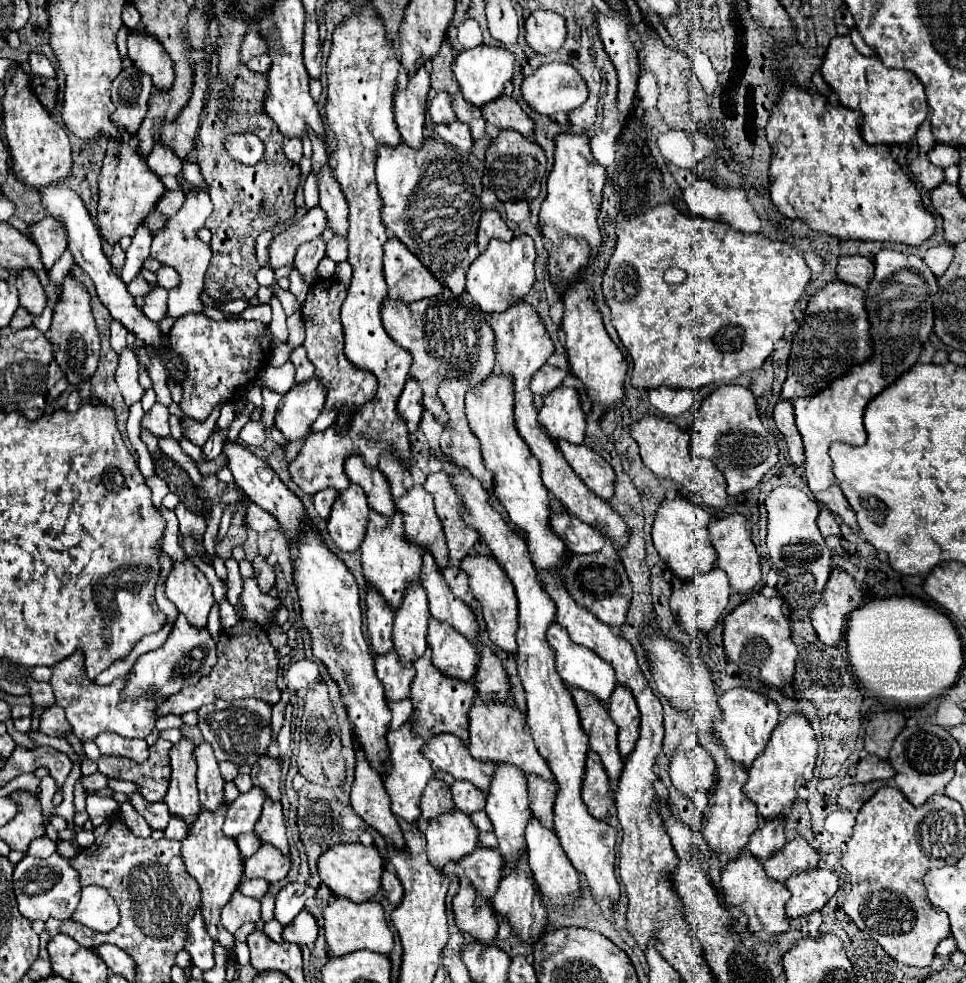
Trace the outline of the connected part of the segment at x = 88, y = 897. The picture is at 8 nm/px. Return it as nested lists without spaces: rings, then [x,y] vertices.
[[[90,885],[82,889],[82,899],[72,919],[94,931],[110,933],[118,925],[118,905],[104,887]]]

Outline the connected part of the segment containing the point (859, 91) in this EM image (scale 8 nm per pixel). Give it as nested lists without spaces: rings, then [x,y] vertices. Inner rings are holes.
[[[838,35],[830,41],[822,63],[822,75],[824,81],[838,93],[844,107],[858,109],[864,115],[862,137],[866,143],[908,143],[928,115],[922,81],[918,81],[912,71],[888,69],[878,57],[866,57],[858,53],[848,35]]]

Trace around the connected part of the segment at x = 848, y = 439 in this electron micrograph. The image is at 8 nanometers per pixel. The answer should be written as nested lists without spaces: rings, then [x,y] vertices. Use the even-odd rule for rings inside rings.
[[[890,247],[878,251],[874,267],[876,275],[870,281],[864,297],[866,311],[872,323],[870,335],[874,341],[874,357],[864,365],[856,365],[846,377],[836,379],[818,395],[794,401],[796,427],[804,441],[806,481],[812,493],[824,491],[826,487],[832,487],[836,483],[832,473],[832,459],[828,455],[830,443],[866,443],[866,429],[862,423],[864,407],[874,395],[878,395],[878,391],[888,387],[896,377],[916,365],[918,353],[922,351],[924,341],[926,337],[930,337],[934,327],[932,297],[938,291],[938,283],[930,267],[918,255],[906,255]]]

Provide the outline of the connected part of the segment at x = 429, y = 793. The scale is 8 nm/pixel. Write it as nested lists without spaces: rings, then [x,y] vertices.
[[[432,777],[420,799],[422,817],[428,821],[428,819],[438,817],[440,813],[446,813],[452,809],[454,809],[454,803],[450,799],[450,787],[442,779]]]

